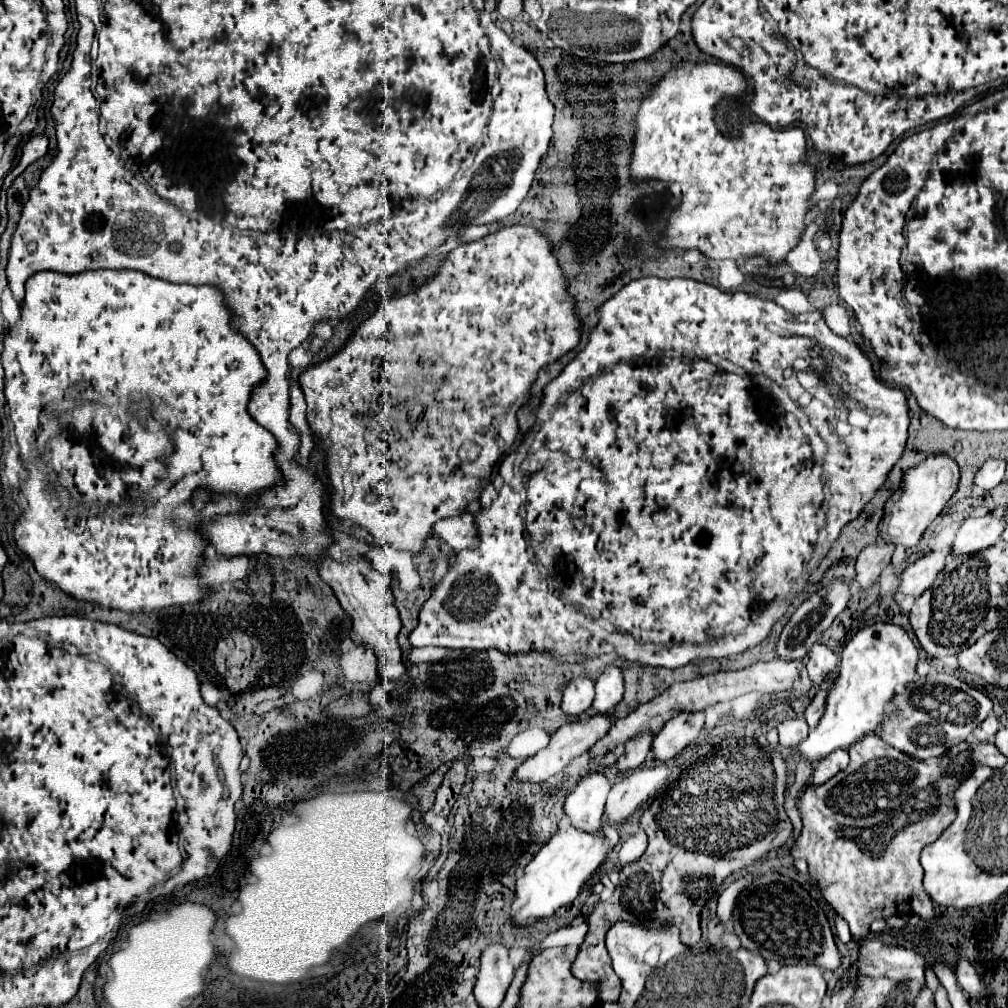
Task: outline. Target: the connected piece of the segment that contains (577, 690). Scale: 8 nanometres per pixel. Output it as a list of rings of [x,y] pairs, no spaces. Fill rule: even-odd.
[[[578,675],[564,689],[562,709],[564,713],[578,717],[592,705],[592,701],[594,701],[594,681],[588,675]]]

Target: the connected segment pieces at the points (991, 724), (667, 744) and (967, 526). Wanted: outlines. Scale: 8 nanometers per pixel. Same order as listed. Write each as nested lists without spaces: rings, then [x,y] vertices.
[[[990,715],[990,717],[986,717],[986,721],[980,727],[976,727],[974,737],[978,741],[992,741],[996,731],[998,731],[998,727],[1000,727],[1000,721],[996,719],[996,715]]]
[[[682,711],[668,719],[654,737],[656,759],[670,759],[688,747],[704,727],[704,711]]]
[[[992,513],[984,517],[970,517],[960,527],[952,549],[956,553],[974,553],[974,551],[986,549],[1000,539],[1004,525],[1006,525],[1006,517],[996,517]]]

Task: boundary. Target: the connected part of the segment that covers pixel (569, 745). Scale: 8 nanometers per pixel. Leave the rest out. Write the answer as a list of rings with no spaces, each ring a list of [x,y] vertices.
[[[592,715],[592,717],[588,717],[588,719],[578,719],[578,721],[572,721],[572,723],[562,725],[562,727],[554,733],[554,737],[550,739],[550,743],[548,743],[540,753],[536,753],[534,757],[530,757],[526,763],[522,763],[522,765],[518,767],[518,771],[516,771],[518,781],[538,783],[538,777],[548,777],[548,779],[550,779],[550,777],[558,775],[558,773],[566,767],[566,763],[568,763],[570,759],[574,759],[576,755],[588,753],[604,735],[608,735],[612,723],[614,723],[614,721],[612,721],[610,717],[606,717],[606,715]]]

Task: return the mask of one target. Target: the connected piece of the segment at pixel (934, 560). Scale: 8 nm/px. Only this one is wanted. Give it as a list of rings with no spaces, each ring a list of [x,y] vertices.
[[[930,551],[920,553],[912,565],[908,565],[902,573],[902,585],[896,593],[896,601],[900,601],[906,595],[920,597],[936,579],[936,575],[944,569],[944,563],[948,559],[950,551]]]

